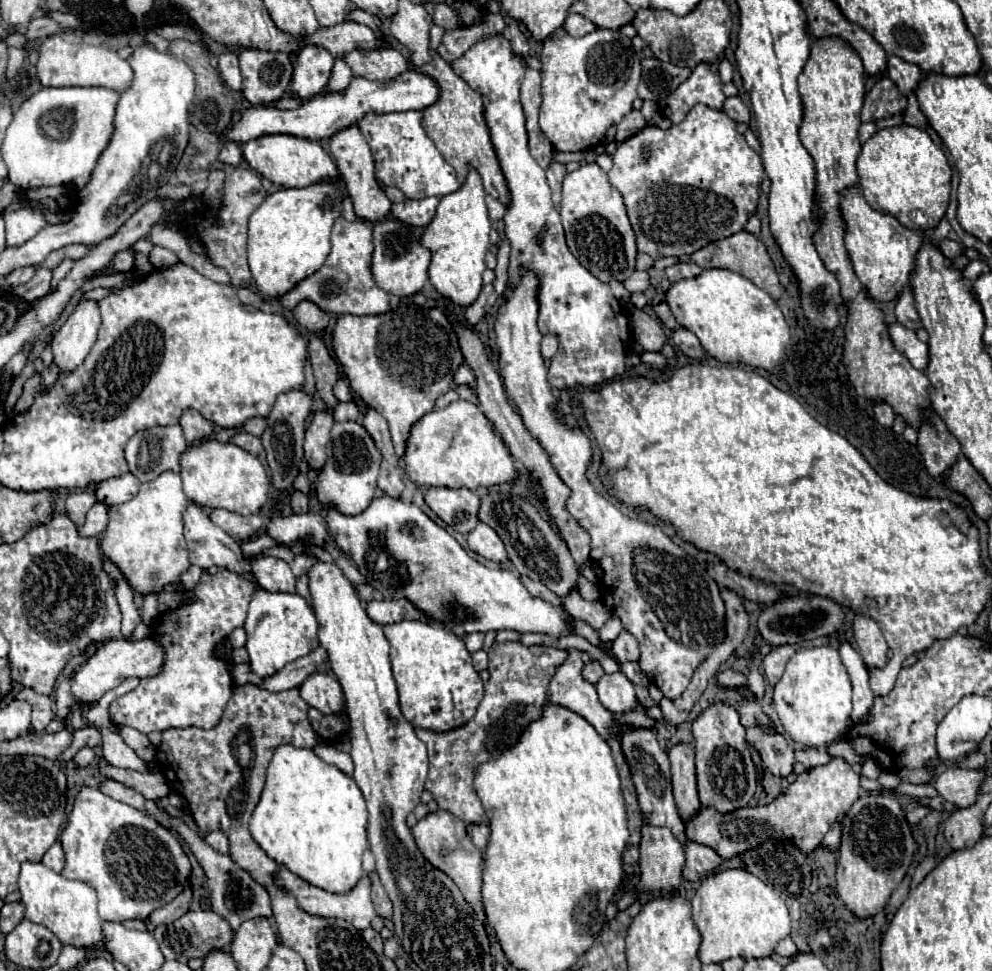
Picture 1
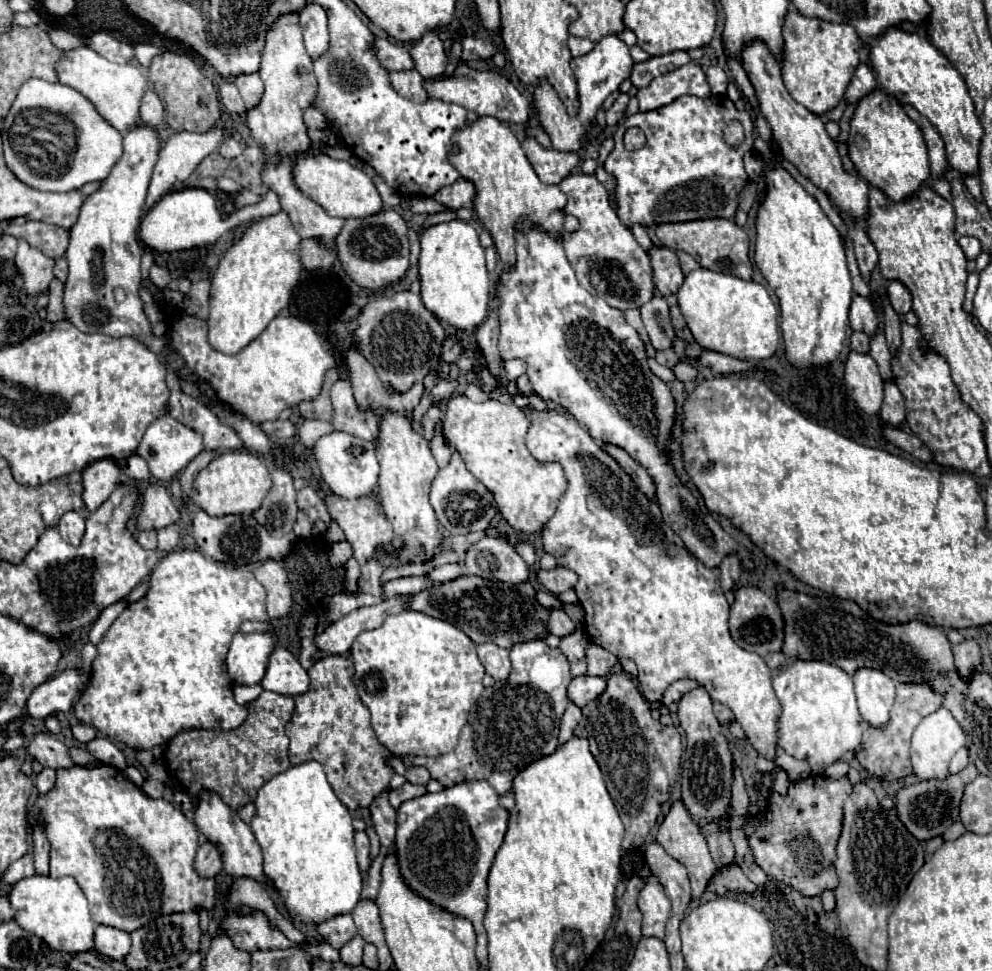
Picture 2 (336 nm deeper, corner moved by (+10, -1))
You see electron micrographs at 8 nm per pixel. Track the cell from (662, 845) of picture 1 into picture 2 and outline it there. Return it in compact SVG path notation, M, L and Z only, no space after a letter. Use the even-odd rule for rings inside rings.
M644 876L644 888L638 894L638 910L642 912L642 934L664 938L664 924L670 918L670 898L656 876Z

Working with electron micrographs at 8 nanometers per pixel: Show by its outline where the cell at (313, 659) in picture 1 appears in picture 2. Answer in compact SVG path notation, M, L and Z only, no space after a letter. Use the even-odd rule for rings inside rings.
M394 596L390 600L382 600L374 606L364 606L364 608L358 608L358 610L346 614L338 622L332 622L324 632L316 634L314 646L326 654L338 654L338 656L348 654L354 638L360 632L374 630L374 628L382 626L386 616L402 612L404 598L408 598L408 596Z

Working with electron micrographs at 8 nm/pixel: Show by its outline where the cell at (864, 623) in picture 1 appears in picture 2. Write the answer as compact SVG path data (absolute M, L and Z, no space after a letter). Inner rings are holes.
M858 668L852 678L854 678L854 690L856 690L858 708L860 708L862 718L866 722L870 722L872 726L886 724L888 714L890 714L890 706L894 704L894 680L876 668Z

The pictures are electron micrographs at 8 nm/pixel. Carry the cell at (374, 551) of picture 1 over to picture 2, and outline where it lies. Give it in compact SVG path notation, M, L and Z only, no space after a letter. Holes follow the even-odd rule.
M324 494L324 504L330 512L330 518L342 528L346 540L352 544L352 552L354 552L354 558L358 560L358 564L366 564L368 560L374 560L378 552L386 554L388 558L398 558L398 548L394 548L394 530L390 526L390 520L386 518L382 506L376 502L374 496L362 496L362 498L356 498L356 500L346 500L338 494Z

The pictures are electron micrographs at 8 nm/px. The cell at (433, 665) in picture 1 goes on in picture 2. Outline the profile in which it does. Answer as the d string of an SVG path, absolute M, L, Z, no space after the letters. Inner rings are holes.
M404 610L386 618L380 628L358 634L350 654L356 668L354 682L362 702L370 708L370 724L380 744L398 756L440 756L456 746L468 712L484 690L484 666L476 656L474 642L462 630L428 614Z

